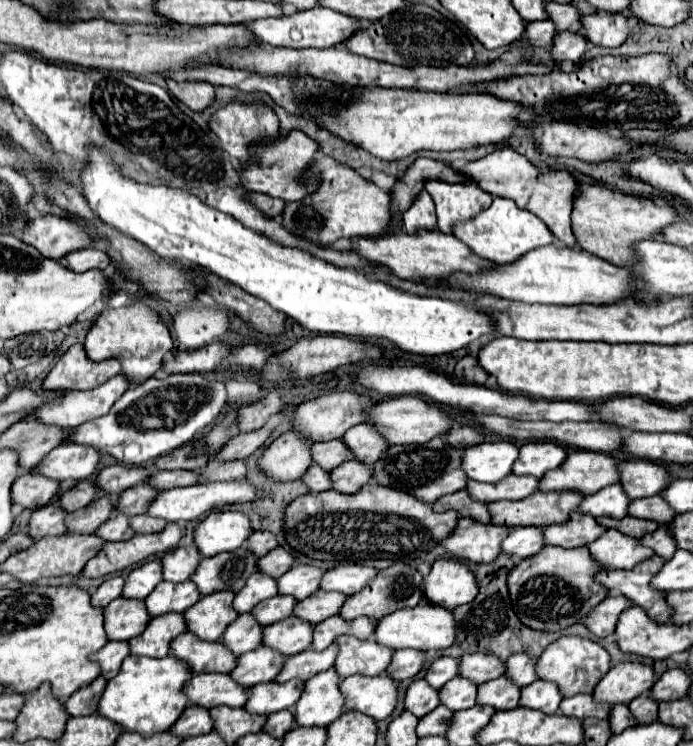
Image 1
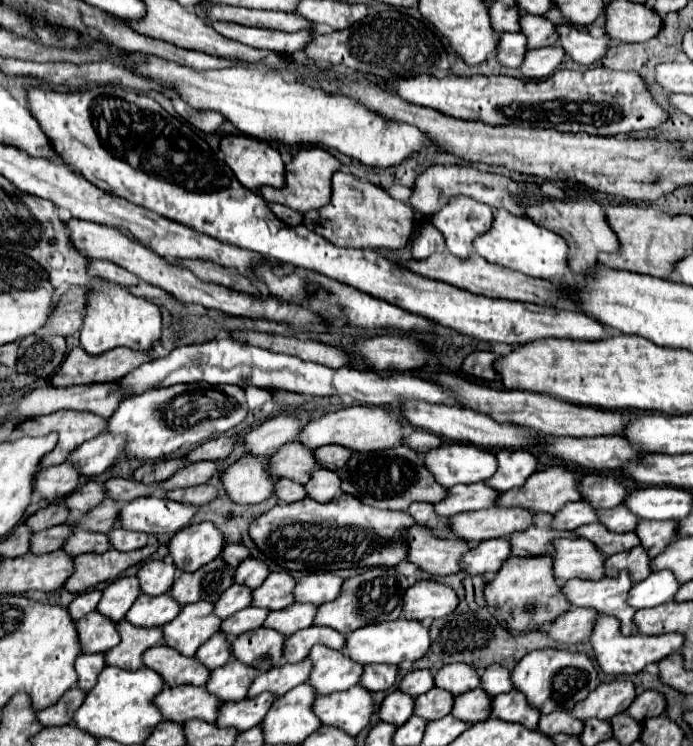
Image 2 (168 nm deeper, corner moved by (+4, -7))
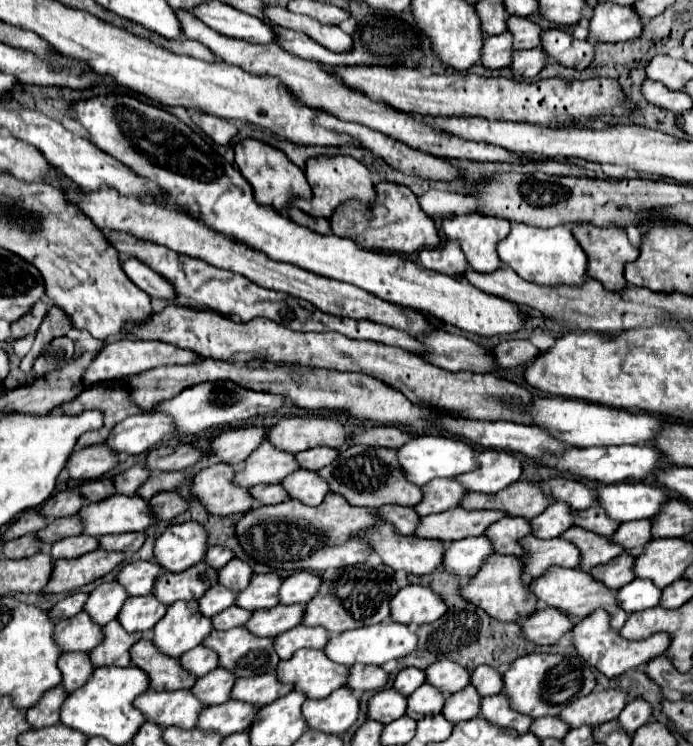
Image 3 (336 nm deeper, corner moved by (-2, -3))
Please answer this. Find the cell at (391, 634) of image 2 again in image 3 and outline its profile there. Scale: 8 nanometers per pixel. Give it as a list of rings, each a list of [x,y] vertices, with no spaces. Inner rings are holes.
[[[383,621],[379,625],[371,625],[371,627],[359,627],[353,631],[345,631],[339,635],[333,635],[327,643],[327,647],[323,649],[323,653],[335,661],[341,663],[345,667],[353,667],[355,663],[363,663],[363,665],[383,665],[385,661],[391,659],[401,659],[407,653],[415,651],[417,647],[417,635],[413,631],[409,631],[407,625],[395,623],[395,621]]]

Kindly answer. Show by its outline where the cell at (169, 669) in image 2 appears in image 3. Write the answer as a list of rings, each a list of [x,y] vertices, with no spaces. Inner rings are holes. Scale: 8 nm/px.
[[[139,639],[131,651],[131,665],[139,667],[141,671],[147,673],[151,689],[165,689],[165,691],[175,691],[175,689],[191,689],[195,683],[195,677],[187,673],[181,665],[179,659],[163,655],[151,639]]]

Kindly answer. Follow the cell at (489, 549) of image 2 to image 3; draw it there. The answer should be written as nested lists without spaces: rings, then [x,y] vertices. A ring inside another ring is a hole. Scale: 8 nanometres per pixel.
[[[485,537],[459,539],[455,543],[447,543],[441,569],[457,577],[475,575],[475,571],[479,571],[479,567],[483,565],[485,557],[489,557],[491,553],[493,553],[491,541]]]

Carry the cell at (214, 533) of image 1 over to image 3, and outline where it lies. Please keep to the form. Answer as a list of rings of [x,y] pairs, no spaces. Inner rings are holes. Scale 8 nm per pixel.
[[[195,521],[169,525],[163,531],[163,535],[155,539],[153,547],[157,563],[171,573],[181,573],[187,567],[199,563],[205,551],[207,551],[207,533]]]

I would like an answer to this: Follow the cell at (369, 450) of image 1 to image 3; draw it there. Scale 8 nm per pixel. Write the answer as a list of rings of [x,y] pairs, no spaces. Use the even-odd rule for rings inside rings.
[[[315,447],[301,453],[295,453],[295,459],[299,459],[299,467],[307,471],[319,471],[321,467],[329,465],[337,457],[337,451],[331,447]]]

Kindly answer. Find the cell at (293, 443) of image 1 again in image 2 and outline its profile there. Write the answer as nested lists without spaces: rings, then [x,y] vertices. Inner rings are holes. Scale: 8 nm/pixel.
[[[243,455],[223,473],[223,485],[235,503],[261,503],[273,495],[277,477],[267,475],[267,459]]]

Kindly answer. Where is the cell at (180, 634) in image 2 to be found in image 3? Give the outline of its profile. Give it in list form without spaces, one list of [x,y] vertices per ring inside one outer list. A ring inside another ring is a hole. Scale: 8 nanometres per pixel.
[[[179,601],[167,607],[167,615],[153,627],[153,643],[159,647],[159,651],[163,651],[163,655],[171,655],[171,657],[181,657],[185,651],[197,647],[209,633],[213,631],[211,619],[203,617],[199,613],[199,607],[195,601]]]

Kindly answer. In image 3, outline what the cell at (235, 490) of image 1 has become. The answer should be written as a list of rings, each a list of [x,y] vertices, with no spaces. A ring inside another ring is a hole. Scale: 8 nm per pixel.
[[[111,495],[111,499],[103,499],[99,503],[85,503],[79,515],[83,515],[83,535],[91,537],[145,531],[157,523],[147,507],[147,501],[139,495]]]

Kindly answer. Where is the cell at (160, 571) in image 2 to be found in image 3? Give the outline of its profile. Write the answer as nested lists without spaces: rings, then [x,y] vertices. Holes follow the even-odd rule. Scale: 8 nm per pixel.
[[[133,561],[127,563],[115,577],[115,581],[127,591],[127,595],[149,595],[153,591],[155,579],[163,569],[153,561]]]

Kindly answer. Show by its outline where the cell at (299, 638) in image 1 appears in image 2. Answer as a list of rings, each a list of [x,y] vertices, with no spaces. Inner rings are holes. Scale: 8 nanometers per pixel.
[[[269,627],[247,631],[233,639],[233,657],[255,667],[257,671],[267,671],[281,661],[285,639],[287,637]]]

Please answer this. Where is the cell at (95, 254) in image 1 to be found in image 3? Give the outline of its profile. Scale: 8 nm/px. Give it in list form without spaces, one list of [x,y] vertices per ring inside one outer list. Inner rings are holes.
[[[123,259],[123,269],[127,273],[127,277],[139,287],[143,289],[149,297],[157,297],[157,299],[175,299],[177,291],[175,287],[159,273],[155,273],[149,265],[145,265],[139,259]]]

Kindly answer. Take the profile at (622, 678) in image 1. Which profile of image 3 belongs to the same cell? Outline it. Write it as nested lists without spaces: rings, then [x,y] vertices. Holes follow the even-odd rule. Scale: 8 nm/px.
[[[605,689],[599,693],[591,693],[569,703],[561,713],[559,719],[569,727],[591,725],[597,727],[599,723],[607,723],[619,717],[621,709],[627,703],[627,693],[621,689]]]

